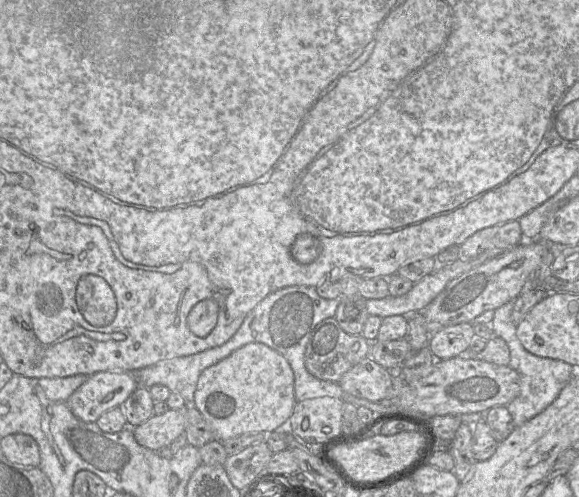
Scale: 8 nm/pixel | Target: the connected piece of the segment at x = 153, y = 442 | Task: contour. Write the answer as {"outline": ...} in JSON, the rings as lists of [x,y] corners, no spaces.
{"outline":[[[186,402],[184,407],[170,409],[162,414],[153,414],[148,420],[133,429],[137,442],[153,451],[169,446],[179,435],[185,432]]]}

